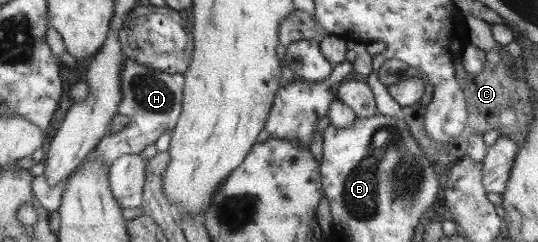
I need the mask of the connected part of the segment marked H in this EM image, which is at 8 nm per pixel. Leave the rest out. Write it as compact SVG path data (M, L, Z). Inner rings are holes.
M123 58L118 74L121 97L117 105L117 114L129 119L129 124L113 135L105 135L97 143L94 154L102 159L101 167L106 168L111 166L111 162L120 155L138 155L165 131L172 131L182 110L183 75L169 75L127 58Z

